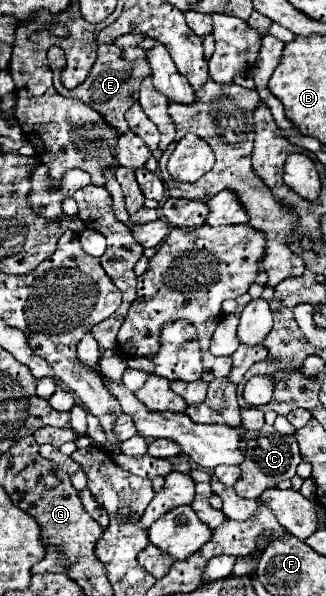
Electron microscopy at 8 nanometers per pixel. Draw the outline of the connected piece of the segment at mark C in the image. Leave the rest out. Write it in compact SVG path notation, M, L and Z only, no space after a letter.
M264 424L260 430L244 430L240 438L240 448L248 448L244 452L244 462L240 464L240 478L236 482L236 494L244 498L258 498L264 490L276 488L278 482L290 480L296 474L296 466L302 462L296 438L292 434L278 434L274 426Z

